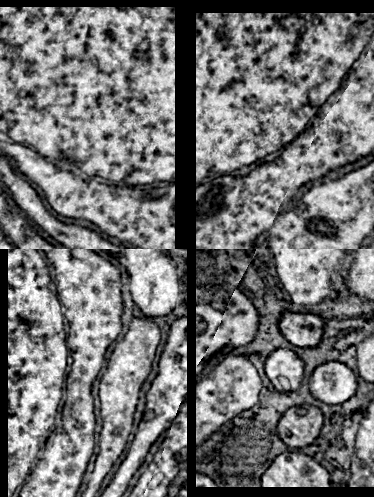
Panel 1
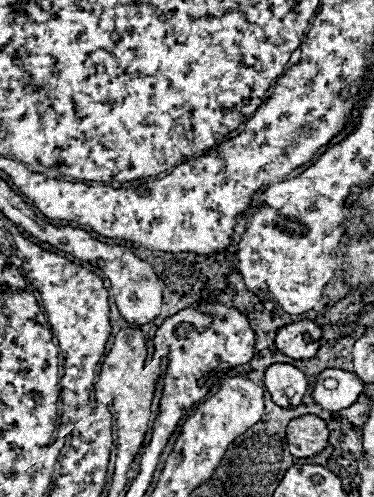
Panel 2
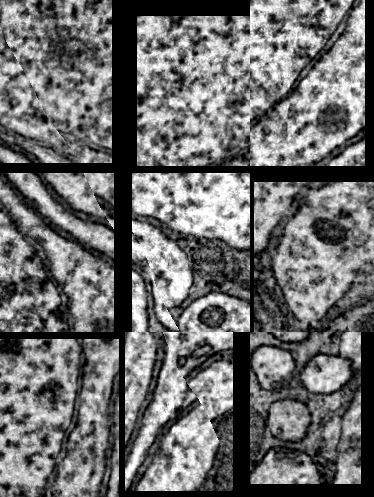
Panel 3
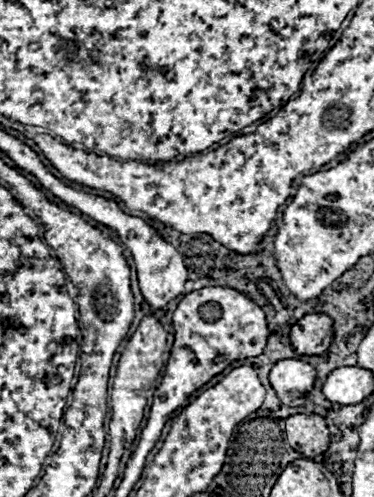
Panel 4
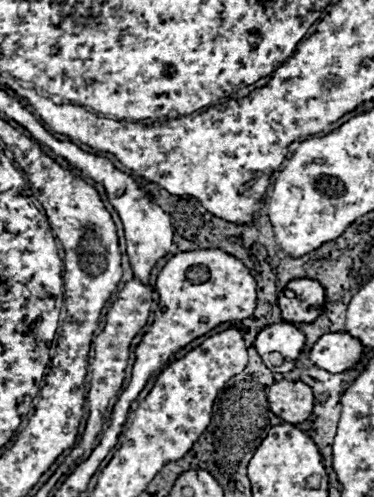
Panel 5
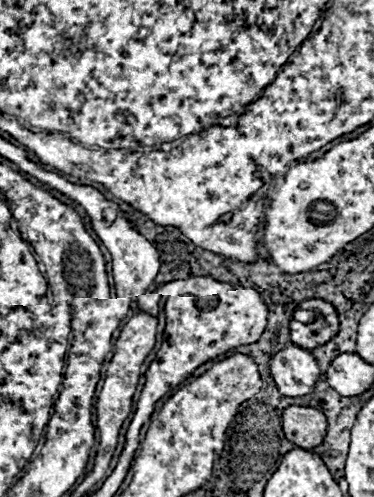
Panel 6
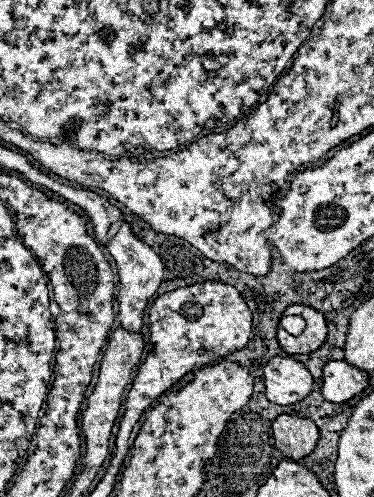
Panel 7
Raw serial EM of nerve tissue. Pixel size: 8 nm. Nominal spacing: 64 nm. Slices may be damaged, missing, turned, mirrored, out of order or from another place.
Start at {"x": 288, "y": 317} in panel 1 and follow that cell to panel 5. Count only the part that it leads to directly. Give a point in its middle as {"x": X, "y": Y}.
{"x": 309, "y": 302}

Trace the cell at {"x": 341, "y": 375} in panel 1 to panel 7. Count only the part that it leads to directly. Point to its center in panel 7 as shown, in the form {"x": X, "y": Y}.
{"x": 342, "y": 382}

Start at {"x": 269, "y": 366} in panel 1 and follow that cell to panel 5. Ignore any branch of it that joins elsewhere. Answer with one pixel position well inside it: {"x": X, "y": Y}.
{"x": 281, "y": 345}

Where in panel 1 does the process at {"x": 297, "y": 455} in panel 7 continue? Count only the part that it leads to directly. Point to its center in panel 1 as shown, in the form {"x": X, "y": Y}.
{"x": 301, "y": 424}

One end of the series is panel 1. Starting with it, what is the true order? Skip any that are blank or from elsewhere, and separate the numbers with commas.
1, 2, 3, 4, 5, 6, 7

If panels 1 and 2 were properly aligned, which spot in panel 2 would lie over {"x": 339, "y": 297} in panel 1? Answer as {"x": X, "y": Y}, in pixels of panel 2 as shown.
{"x": 327, "y": 303}

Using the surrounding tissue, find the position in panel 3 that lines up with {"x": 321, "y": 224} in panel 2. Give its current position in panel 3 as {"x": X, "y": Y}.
{"x": 354, "y": 229}

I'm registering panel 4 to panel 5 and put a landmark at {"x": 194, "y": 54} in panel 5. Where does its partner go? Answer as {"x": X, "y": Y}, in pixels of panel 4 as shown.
{"x": 199, "y": 93}

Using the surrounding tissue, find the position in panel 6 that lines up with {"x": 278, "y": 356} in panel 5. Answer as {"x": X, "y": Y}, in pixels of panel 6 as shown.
{"x": 288, "y": 379}

